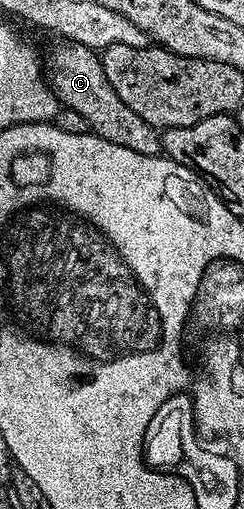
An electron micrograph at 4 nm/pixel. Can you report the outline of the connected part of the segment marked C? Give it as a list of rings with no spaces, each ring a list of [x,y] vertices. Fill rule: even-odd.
[[[70,42],[60,44],[60,48],[52,54],[51,61],[45,64],[45,79],[54,90],[60,105],[77,110],[77,114],[87,120],[88,129],[94,135],[105,138],[105,142],[117,142],[117,146],[125,146],[125,150],[137,150],[137,154],[142,156],[160,155],[160,133],[149,122],[145,122],[141,114],[133,114],[133,110],[129,110],[129,106],[117,98],[117,90],[109,86],[103,61],[96,49]]]

